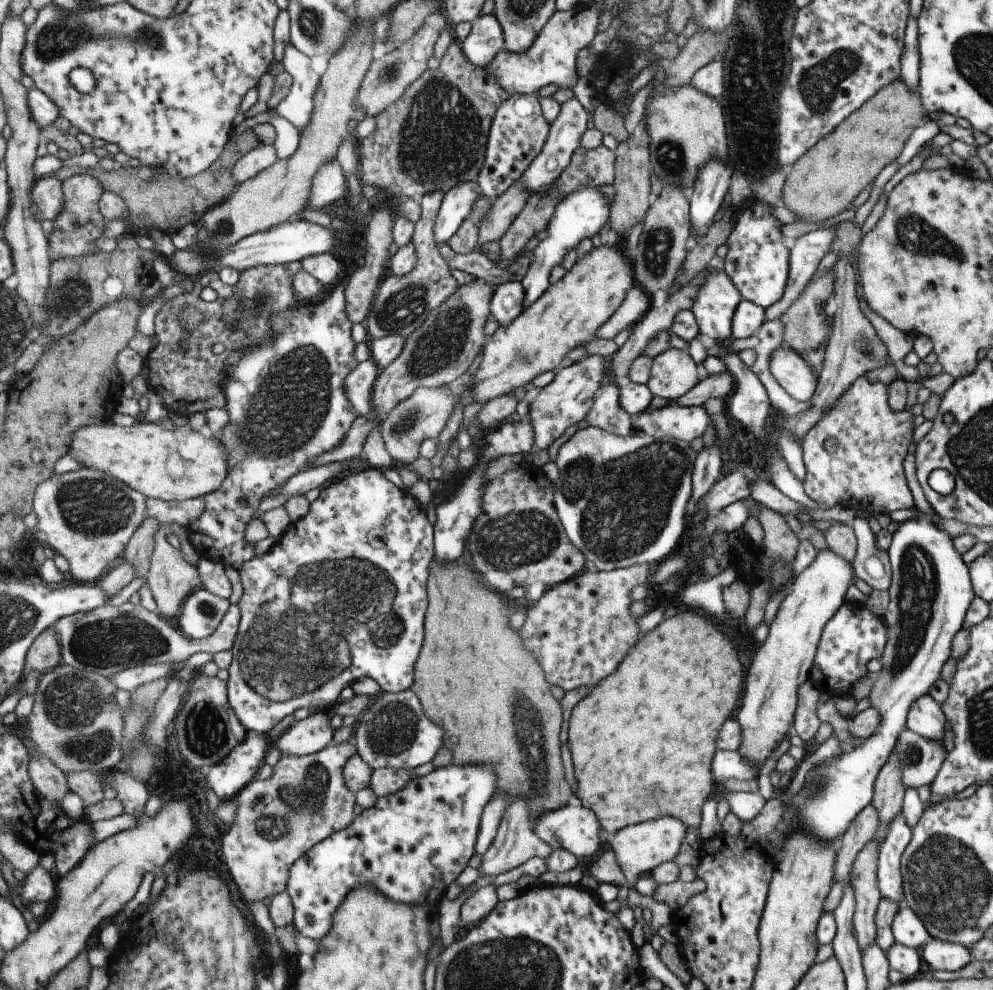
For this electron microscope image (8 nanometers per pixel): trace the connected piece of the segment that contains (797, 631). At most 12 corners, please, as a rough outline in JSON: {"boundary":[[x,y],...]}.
{"boundary":[[829,548],[796,576],[751,662],[736,751],[792,734],[824,624],[854,576]]}

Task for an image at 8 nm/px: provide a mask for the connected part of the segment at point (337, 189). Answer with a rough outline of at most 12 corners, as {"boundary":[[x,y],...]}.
{"boundary":[[337,161],[314,179],[309,209],[347,198],[347,178]]}

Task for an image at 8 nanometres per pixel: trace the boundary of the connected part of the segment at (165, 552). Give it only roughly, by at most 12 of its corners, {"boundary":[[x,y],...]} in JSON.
{"boundary":[[155,533],[150,584],[159,614],[173,618],[204,586],[197,566]]}

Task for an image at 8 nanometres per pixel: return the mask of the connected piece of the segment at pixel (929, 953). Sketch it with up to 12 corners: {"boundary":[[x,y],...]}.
{"boundary":[[928,937],[918,951],[930,971],[955,972],[971,962],[962,944]]}

